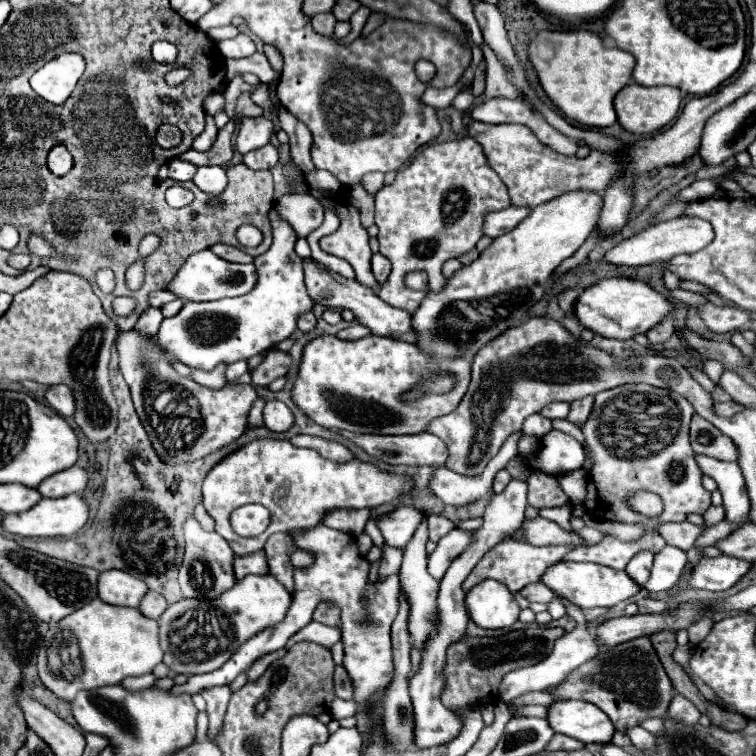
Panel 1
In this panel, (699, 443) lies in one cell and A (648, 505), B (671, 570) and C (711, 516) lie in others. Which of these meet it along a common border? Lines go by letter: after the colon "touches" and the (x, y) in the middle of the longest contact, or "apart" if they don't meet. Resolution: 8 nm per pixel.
A: apart
B: apart
C: apart

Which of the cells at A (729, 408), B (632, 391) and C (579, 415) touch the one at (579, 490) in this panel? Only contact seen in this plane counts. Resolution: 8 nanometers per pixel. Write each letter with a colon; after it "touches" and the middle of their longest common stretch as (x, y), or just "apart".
A: apart
B: touches (585, 488)
C: apart

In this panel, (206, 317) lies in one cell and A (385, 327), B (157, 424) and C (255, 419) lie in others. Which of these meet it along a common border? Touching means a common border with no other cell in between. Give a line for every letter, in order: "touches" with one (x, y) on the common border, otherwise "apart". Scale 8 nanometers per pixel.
A: touches (303, 283)
B: touches (161, 349)
C: apart

